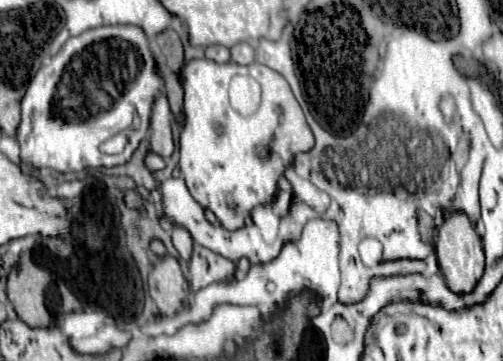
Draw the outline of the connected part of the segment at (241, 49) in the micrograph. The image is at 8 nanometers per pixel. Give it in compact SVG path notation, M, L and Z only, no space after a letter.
M238 43L230 51L232 51L232 61L234 63L250 65L250 63L256 61L256 53L254 53L254 47L250 43Z

